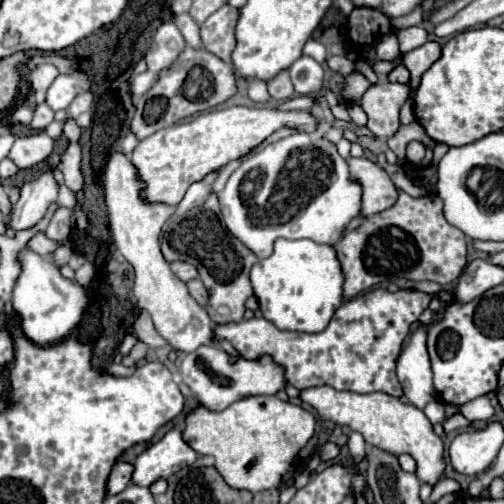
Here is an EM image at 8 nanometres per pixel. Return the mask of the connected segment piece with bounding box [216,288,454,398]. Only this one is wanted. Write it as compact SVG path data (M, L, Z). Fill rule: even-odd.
M376 288L344 302L332 316L328 328L318 334L280 330L266 318L250 318L238 324L216 326L216 342L226 338L248 360L270 356L284 368L288 384L298 390L328 384L336 390L352 390L360 394L386 392L400 398L402 386L396 378L396 360L410 326L428 308L434 296L444 304L454 298L448 290L426 294L420 290L388 292Z

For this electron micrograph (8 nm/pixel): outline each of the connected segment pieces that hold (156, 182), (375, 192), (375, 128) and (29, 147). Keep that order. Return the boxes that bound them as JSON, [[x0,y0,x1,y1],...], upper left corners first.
[[132,106,318,204],[348,158,396,218],[360,80,412,138],[8,132,54,168]]

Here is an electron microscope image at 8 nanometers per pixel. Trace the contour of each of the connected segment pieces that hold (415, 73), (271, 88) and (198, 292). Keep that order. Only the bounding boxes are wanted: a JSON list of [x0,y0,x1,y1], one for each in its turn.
[[402,42,442,88],[268,70,294,102],[188,278,208,306]]

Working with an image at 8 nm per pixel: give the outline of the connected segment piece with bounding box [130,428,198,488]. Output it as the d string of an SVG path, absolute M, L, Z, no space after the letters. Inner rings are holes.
M174 428L136 458L130 484L150 488L154 480L176 474L178 470L194 464L196 458L198 454L182 440L182 430Z

